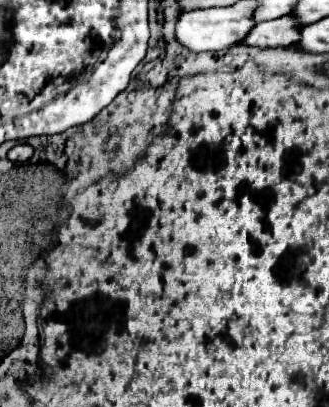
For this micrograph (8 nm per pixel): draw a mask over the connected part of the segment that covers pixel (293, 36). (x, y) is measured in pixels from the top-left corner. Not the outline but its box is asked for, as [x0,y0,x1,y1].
[243,17,301,49]

